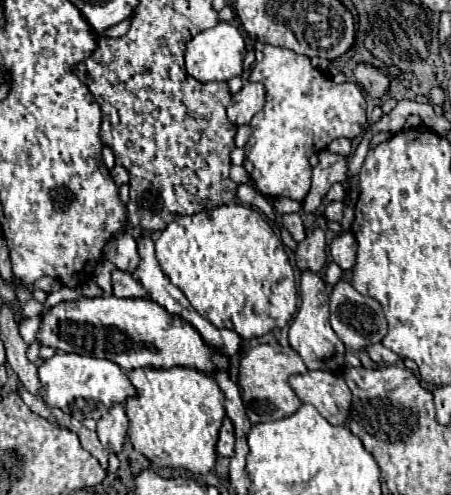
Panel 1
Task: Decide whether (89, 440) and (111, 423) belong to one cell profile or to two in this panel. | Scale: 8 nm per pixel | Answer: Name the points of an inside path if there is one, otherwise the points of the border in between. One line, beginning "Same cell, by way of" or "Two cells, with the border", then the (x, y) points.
Two cells, with the border (96, 431), (98, 438), (100, 439), (100, 442), (103, 444), (103, 447), (110, 454)

